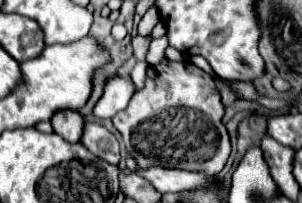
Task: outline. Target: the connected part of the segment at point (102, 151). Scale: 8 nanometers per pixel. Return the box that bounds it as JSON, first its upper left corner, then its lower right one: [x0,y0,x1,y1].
[81,123,121,165]

